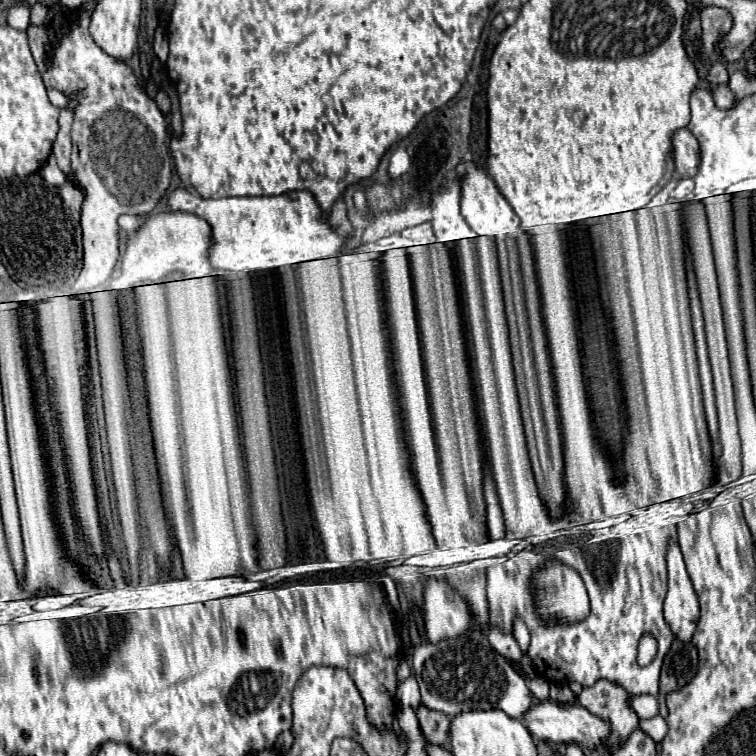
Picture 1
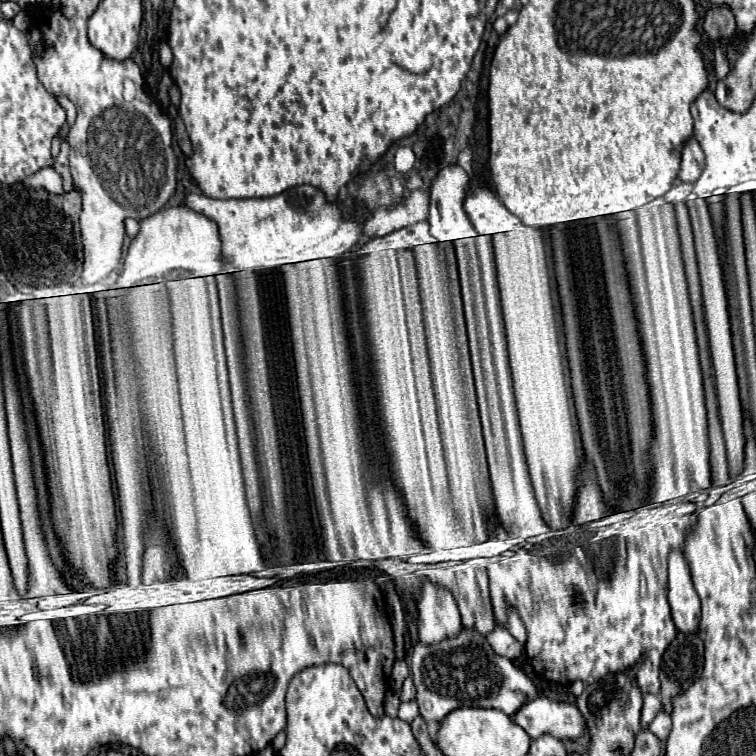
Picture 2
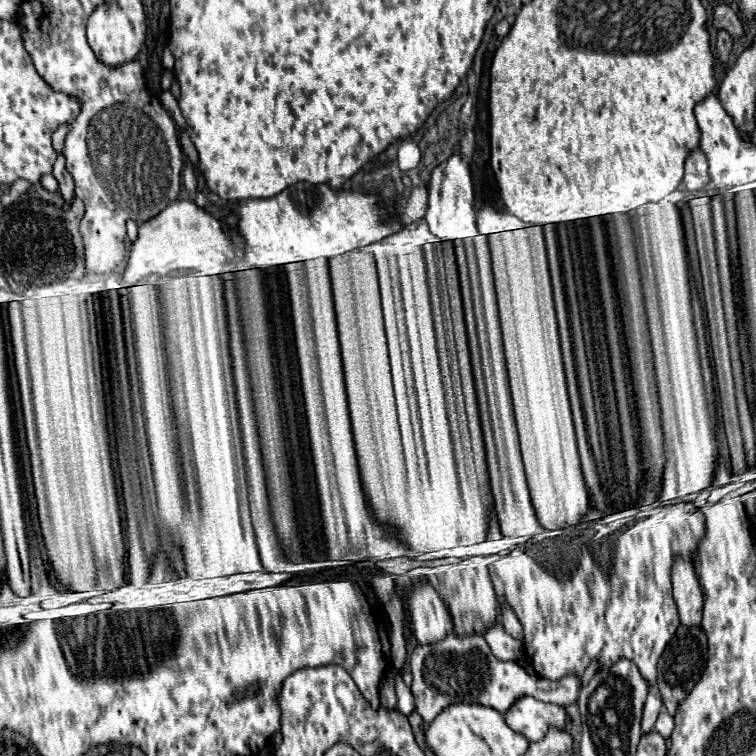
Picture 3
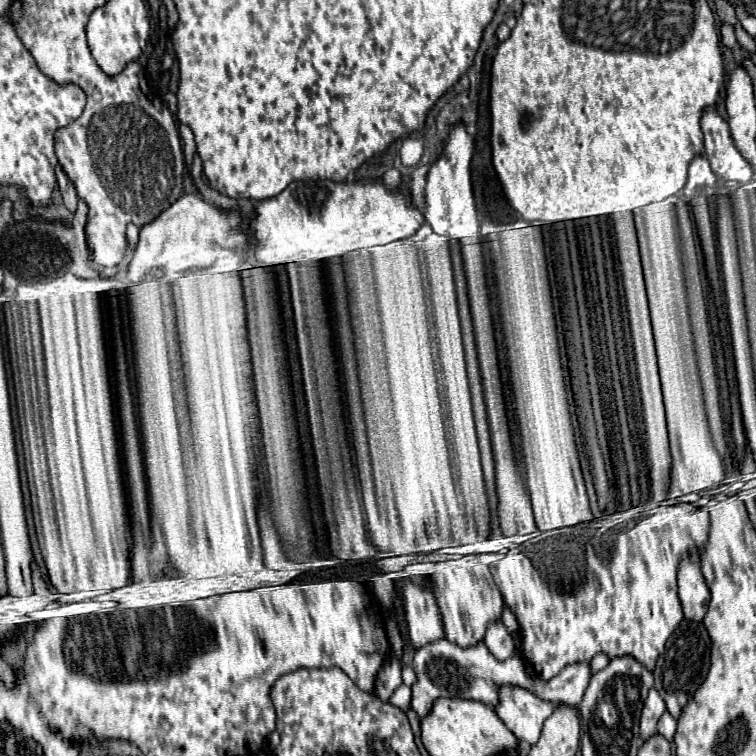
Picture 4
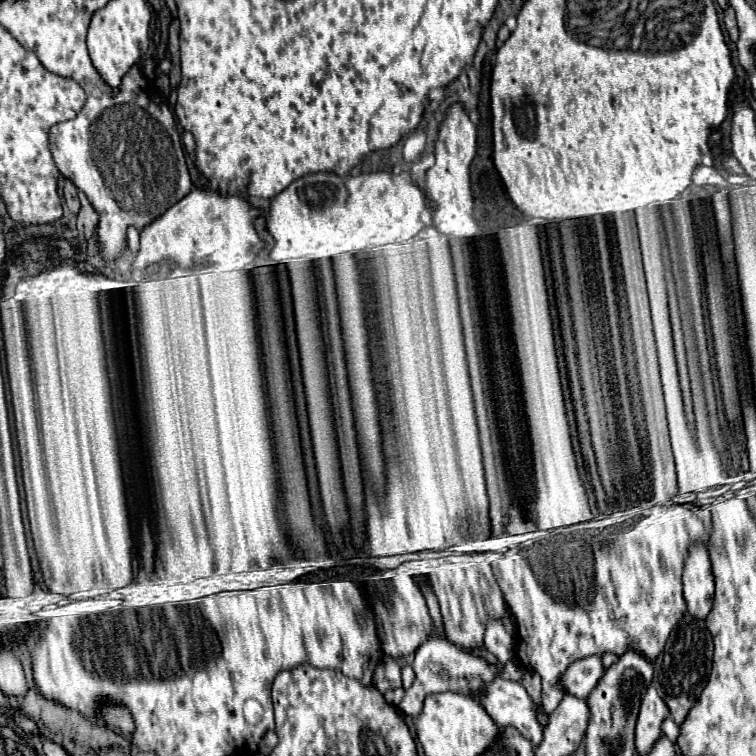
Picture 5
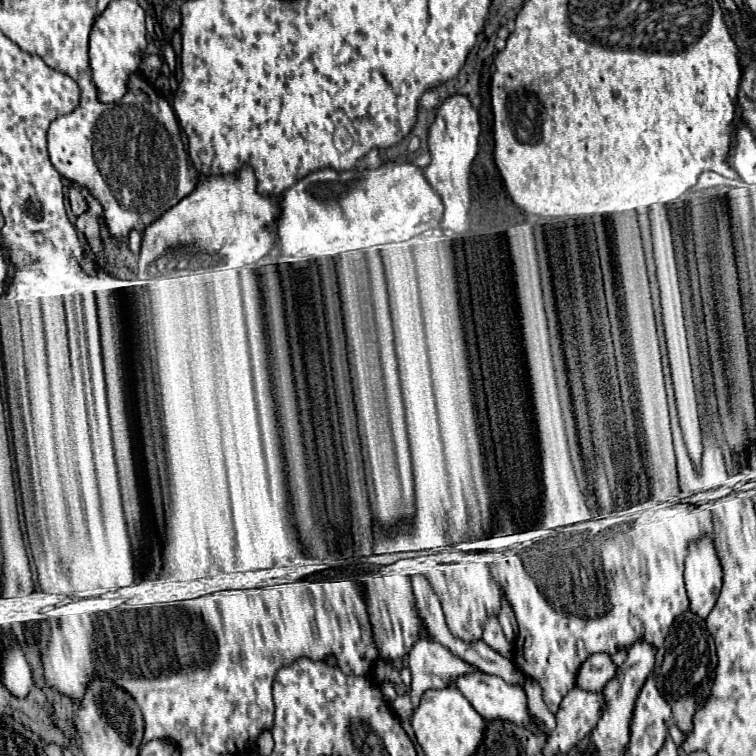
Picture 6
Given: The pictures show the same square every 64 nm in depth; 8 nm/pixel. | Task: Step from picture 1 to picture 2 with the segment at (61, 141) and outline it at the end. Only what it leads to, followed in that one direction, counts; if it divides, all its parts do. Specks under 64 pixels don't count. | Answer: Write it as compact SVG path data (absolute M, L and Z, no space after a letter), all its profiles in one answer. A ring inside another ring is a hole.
M66 140L62 142L62 148L60 148L60 154L54 162L54 170L62 176L62 182L64 182L64 192L70 192L74 186L72 186L72 176L70 170L68 170L68 144Z

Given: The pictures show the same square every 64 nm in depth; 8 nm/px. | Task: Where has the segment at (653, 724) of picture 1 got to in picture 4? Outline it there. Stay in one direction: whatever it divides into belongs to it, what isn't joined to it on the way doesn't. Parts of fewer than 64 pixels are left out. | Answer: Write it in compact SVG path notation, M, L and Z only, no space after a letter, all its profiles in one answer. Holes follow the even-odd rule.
M664 712L664 716L660 718L658 732L660 732L666 740L670 740L670 742L672 742L672 738L674 738L674 734L676 734L676 720L674 720L668 712Z

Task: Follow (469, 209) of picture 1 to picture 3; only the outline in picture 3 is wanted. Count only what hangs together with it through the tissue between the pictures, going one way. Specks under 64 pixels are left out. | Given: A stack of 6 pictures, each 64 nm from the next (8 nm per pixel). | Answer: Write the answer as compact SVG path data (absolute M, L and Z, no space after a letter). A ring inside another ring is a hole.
M482 206L478 212L478 232L488 236L492 232L504 232L504 230L516 230L516 228L524 228L526 224L522 220L518 220L516 216L508 214L508 212L498 212L492 206Z

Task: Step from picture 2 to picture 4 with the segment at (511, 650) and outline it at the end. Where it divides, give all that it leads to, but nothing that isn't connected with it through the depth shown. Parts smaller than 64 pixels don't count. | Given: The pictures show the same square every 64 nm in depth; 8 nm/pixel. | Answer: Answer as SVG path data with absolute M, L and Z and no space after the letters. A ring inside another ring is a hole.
M496 620L488 626L486 636L484 636L484 644L488 646L490 654L498 660L508 660L510 654L516 654L516 640L512 638L512 634L506 630L506 626L502 624L502 620Z

